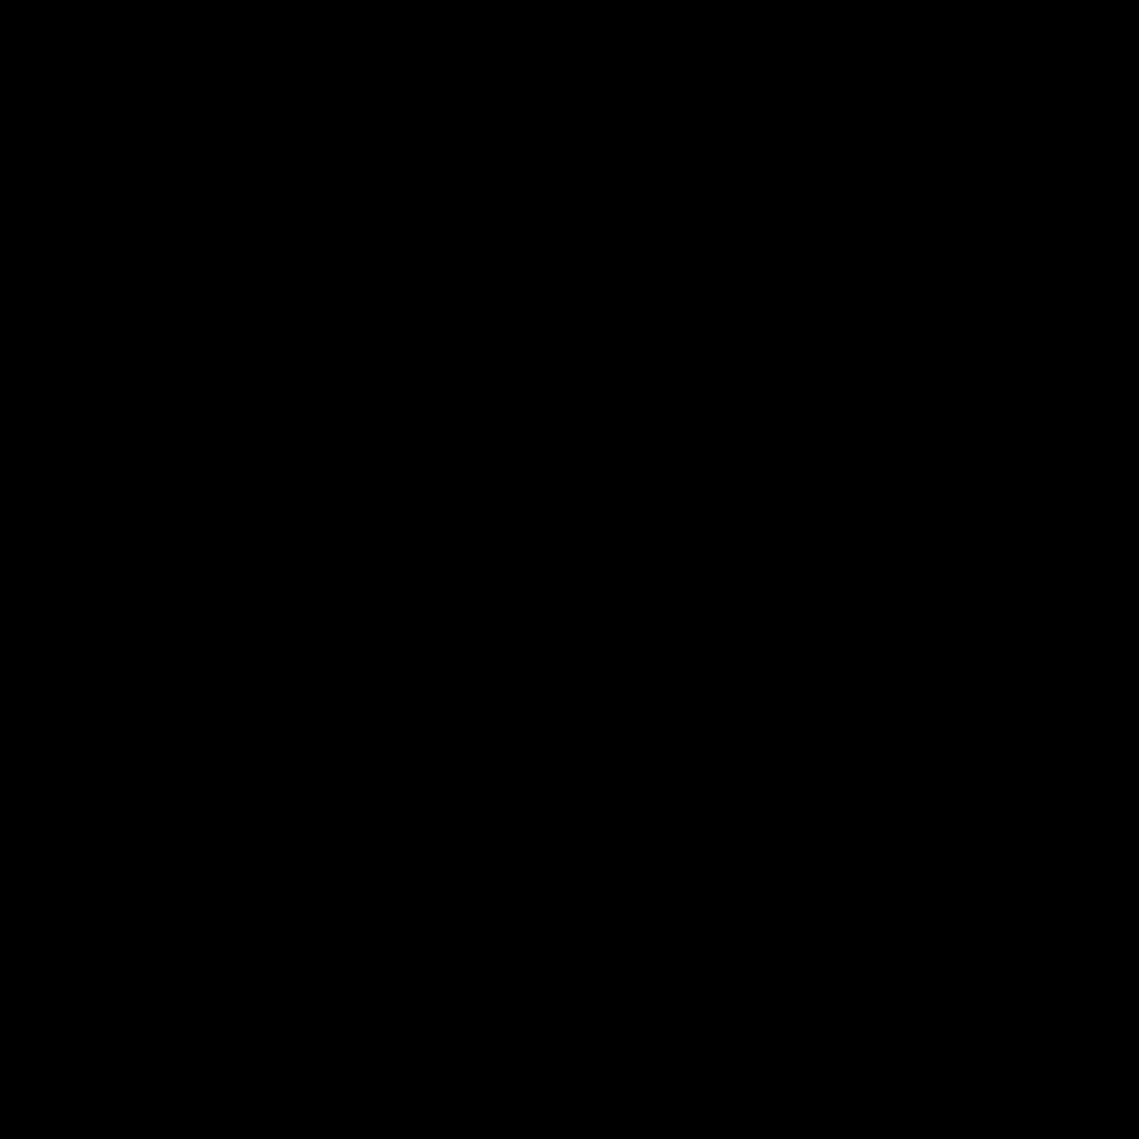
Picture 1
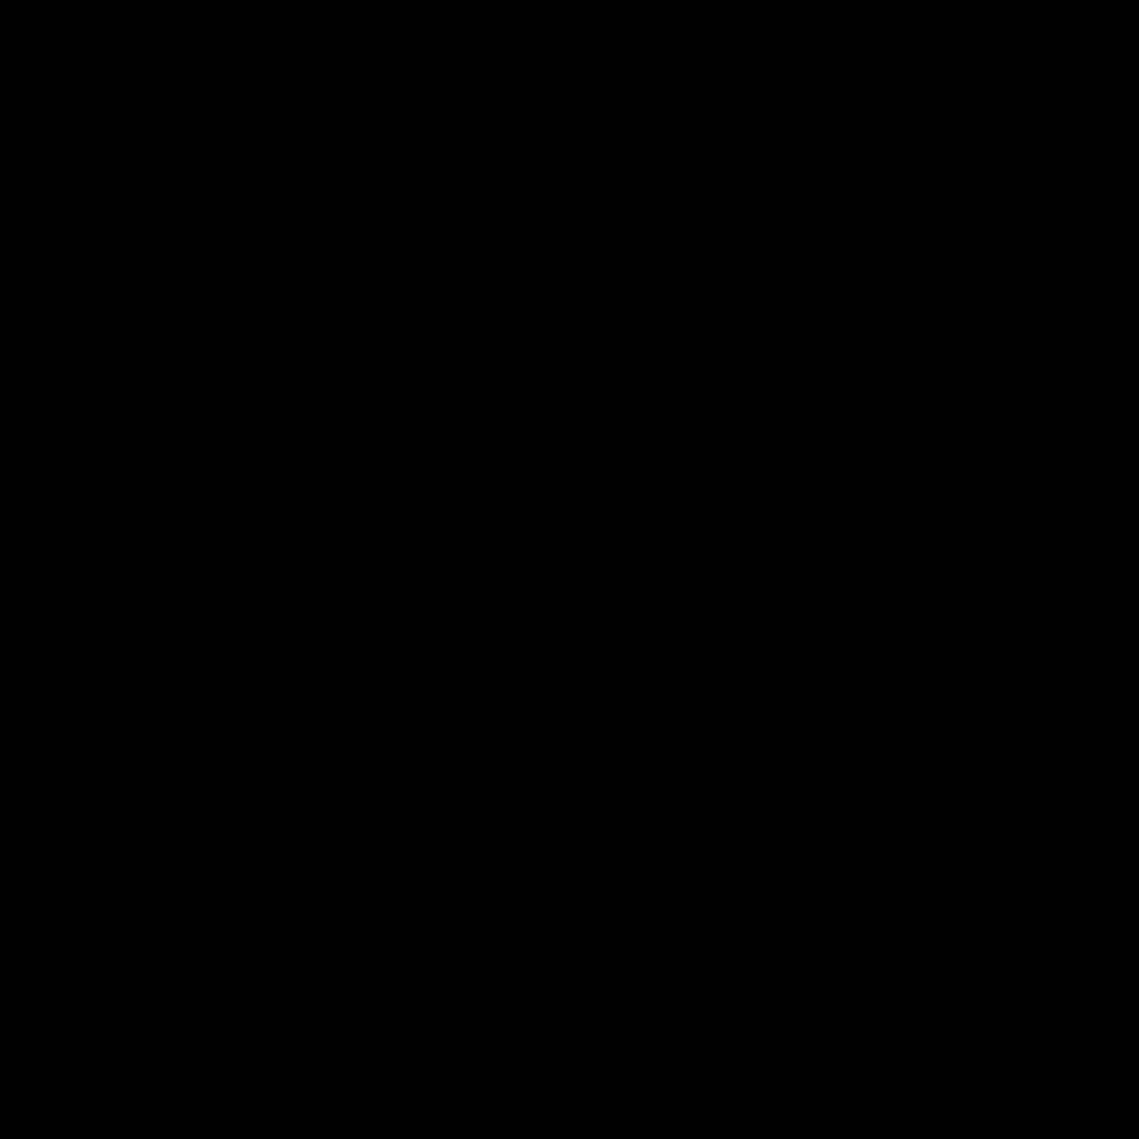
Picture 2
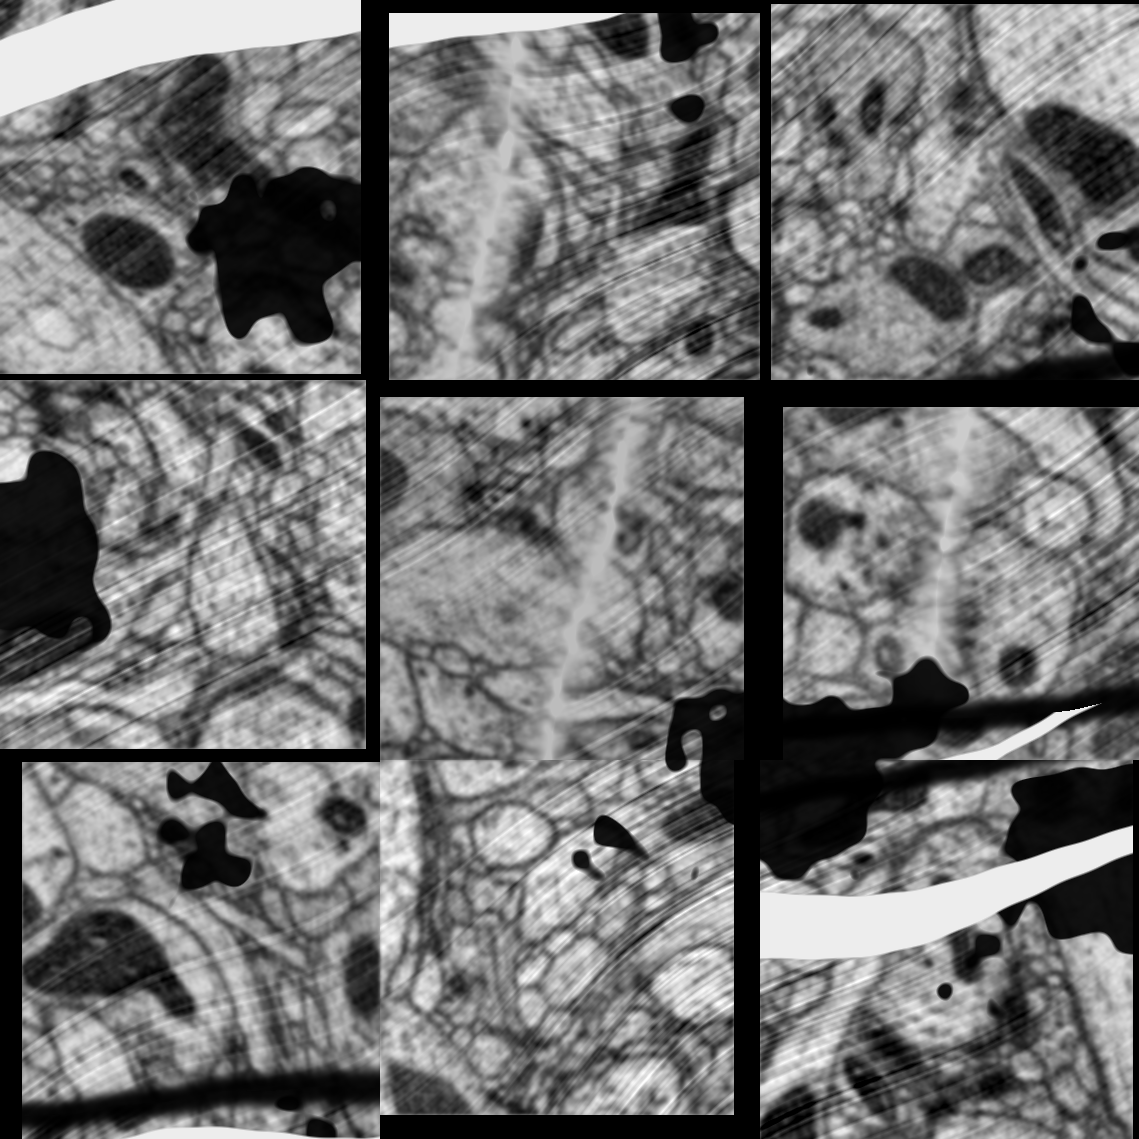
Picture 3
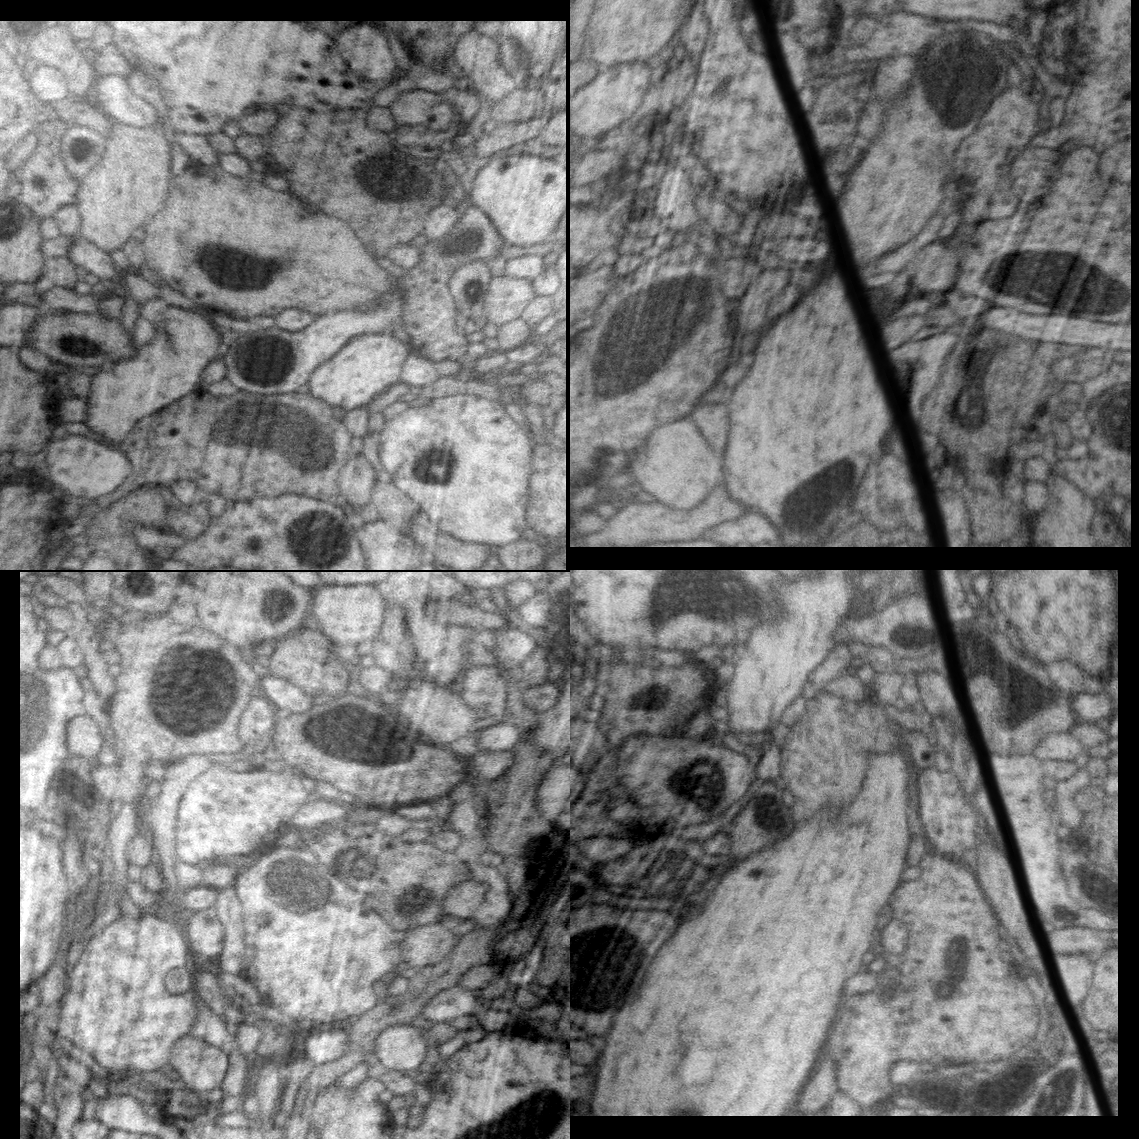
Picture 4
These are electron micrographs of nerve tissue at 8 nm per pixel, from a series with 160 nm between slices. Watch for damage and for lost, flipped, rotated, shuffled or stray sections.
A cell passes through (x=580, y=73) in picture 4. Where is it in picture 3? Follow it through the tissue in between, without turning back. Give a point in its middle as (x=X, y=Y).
(x=560, y=802)

